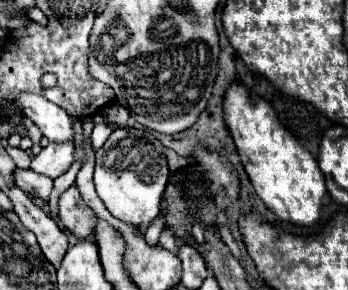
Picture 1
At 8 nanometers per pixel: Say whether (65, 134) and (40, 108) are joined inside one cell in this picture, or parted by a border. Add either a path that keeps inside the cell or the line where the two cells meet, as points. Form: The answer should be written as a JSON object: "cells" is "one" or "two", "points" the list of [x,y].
{"cells":"one","points":[[63,134]]}

